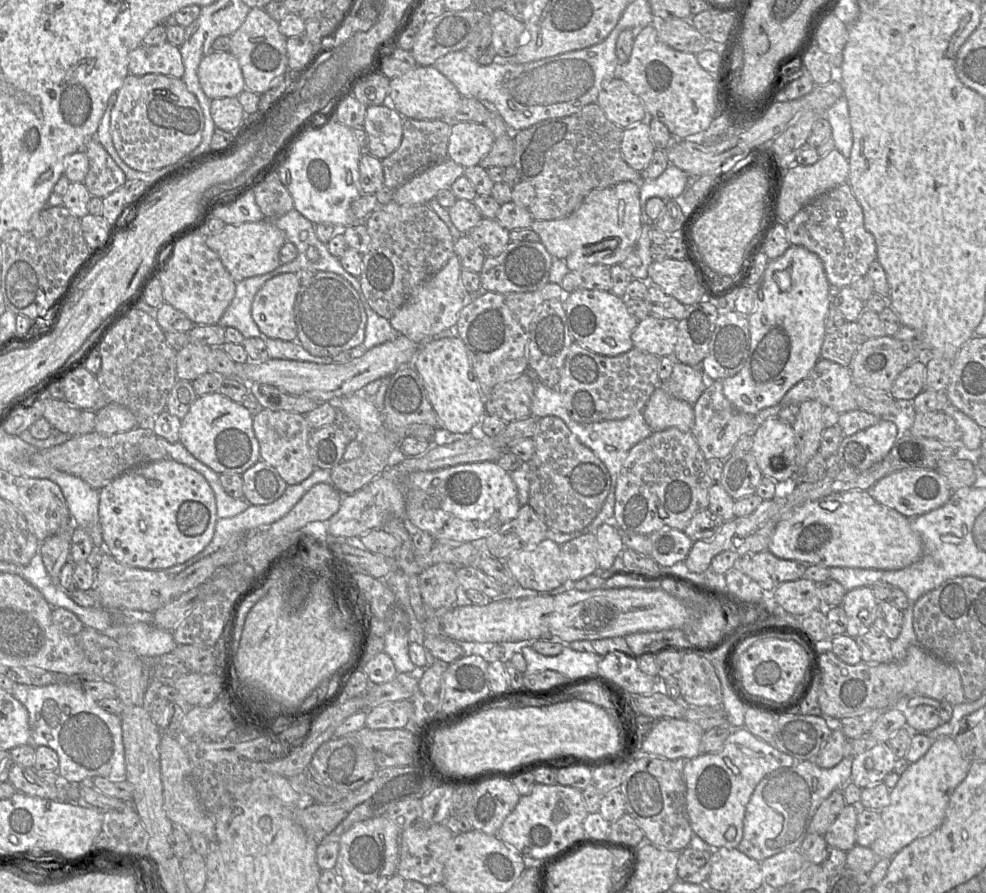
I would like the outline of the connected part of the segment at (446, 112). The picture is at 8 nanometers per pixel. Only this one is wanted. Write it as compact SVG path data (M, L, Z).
M416 65L403 75L390 79L388 102L404 119L453 122L461 98L457 88L433 66Z

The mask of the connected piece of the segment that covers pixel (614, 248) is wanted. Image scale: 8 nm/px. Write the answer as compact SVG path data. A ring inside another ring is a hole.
M630 181L592 190L569 216L555 220L534 220L530 226L553 258L562 259L570 271L584 265L621 264L642 231L640 187Z

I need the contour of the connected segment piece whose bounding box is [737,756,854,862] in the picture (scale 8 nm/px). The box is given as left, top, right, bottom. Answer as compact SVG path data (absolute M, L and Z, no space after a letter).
M846 756L836 766L829 769L819 767L812 760L797 761L791 767L780 767L766 775L756 786L746 806L743 837L737 846L738 850L758 862L783 851L799 850L818 807L834 790L843 789L851 780L853 759L854 756Z

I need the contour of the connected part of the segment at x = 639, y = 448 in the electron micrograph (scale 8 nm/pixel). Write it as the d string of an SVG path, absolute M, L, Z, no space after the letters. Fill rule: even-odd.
M670 427L652 432L630 451L617 478L613 524L622 532L650 535L669 526L684 531L692 517L709 505L709 489L714 480L708 472L707 461L690 431Z

